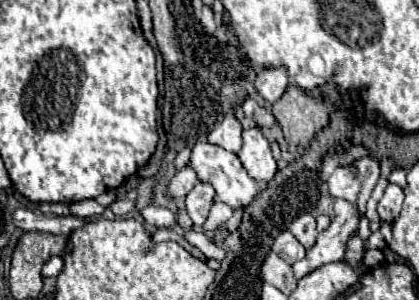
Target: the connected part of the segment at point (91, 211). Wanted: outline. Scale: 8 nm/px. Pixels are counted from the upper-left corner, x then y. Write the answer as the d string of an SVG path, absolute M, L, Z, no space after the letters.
M86 199L81 202L70 204L70 213L80 218L90 218L101 216L105 207L101 206L94 199Z

